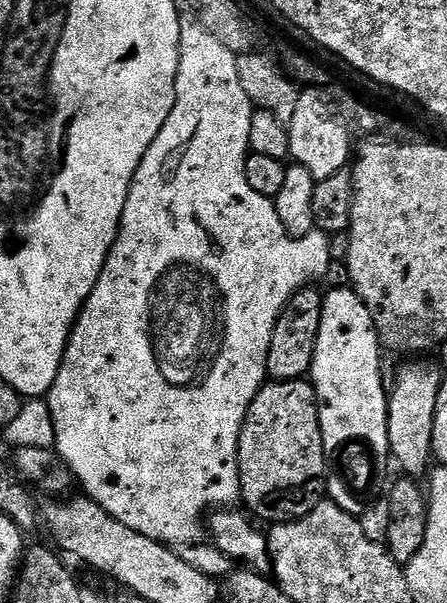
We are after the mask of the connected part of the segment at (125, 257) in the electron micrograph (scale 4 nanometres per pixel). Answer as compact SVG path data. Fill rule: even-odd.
M185 16L180 23L180 62L176 76L176 98L170 111L170 119L166 119L162 131L158 131L158 139L150 143L150 151L146 151L130 183L116 242L106 259L106 267L102 267L102 275L98 275L94 291L90 291L78 315L76 326L68 335L68 346L60 364L58 379L54 379L52 389L46 394L50 415L54 419L55 452L68 464L73 478L79 484L80 481L84 484L83 492L110 515L114 515L118 523L126 523L130 531L138 531L138 535L146 535L169 547L192 545L203 537L205 540L206 514L221 507L235 506L235 501L241 500L238 471L240 428L246 419L250 403L254 403L254 395L258 395L258 391L266 383L266 355L270 351L274 327L280 313L287 307L288 300L309 283L320 281L334 258L332 245L328 242L331 241L329 234L313 231L305 237L291 237L286 227L282 227L282 219L278 219L273 198L258 195L258 191L254 191L254 187L246 183L246 159L250 152L248 144L253 112L252 100L248 98L246 91L242 91L242 79L238 79L237 54L232 53L230 47L218 43L218 39L214 39L214 35L210 35L210 31L202 27L202 23L198 23L193 17ZM148 325L184 325L184 353L219 352L222 359L220 365L216 365L216 373L208 377L208 385L200 385L200 389L168 389L164 381L159 381L156 364L150 363Z

